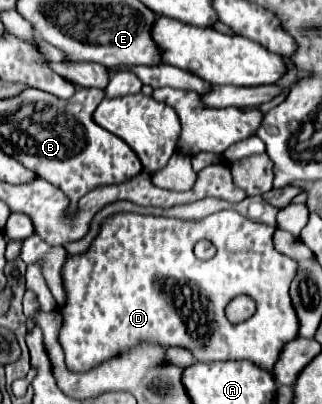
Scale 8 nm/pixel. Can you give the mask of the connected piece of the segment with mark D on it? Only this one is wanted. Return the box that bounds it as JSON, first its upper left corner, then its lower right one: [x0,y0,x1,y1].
[59,210,299,370]

